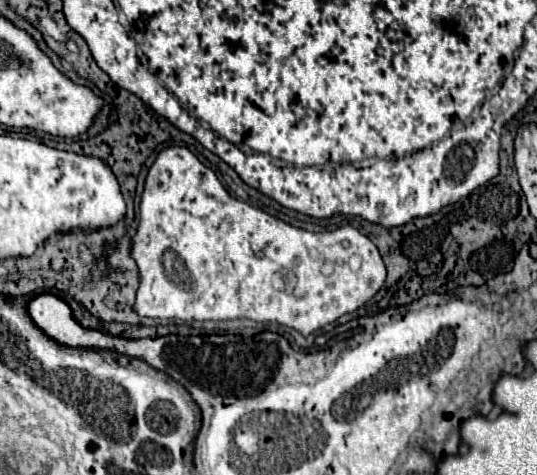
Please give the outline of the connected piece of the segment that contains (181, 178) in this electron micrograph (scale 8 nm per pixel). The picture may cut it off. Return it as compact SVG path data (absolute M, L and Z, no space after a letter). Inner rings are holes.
M170 147L158 153L150 167L150 179L144 183L140 219L142 225L130 247L140 269L140 287L134 307L140 317L184 321L246 317L252 321L276 321L302 335L310 335L344 313L362 307L386 281L386 265L378 247L352 225L324 233L292 227L248 202L230 197L214 171L202 165L196 155L184 147Z

